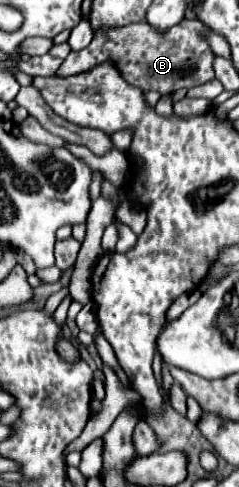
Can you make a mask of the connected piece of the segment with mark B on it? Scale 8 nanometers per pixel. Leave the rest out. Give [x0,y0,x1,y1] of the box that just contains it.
[56,19,216,95]

